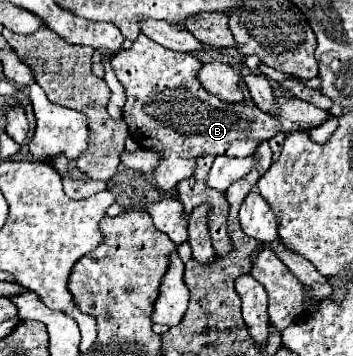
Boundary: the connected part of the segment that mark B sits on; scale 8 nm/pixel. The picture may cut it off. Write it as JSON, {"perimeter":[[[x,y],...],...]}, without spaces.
{"perimeter":[[[139,35],[139,39],[133,43],[131,49],[123,49],[117,55],[113,55],[111,65],[115,69],[119,83],[125,87],[127,101],[123,107],[123,121],[129,127],[129,135],[139,143],[139,147],[161,155],[161,161],[151,171],[151,175],[153,175],[155,185],[163,191],[171,191],[173,187],[177,187],[179,181],[193,175],[193,169],[195,169],[193,163],[199,155],[249,157],[251,151],[255,151],[255,147],[259,145],[259,139],[271,139],[277,133],[309,131],[309,129],[325,123],[327,117],[331,115],[329,111],[311,107],[311,103],[303,103],[301,99],[289,99],[285,95],[277,99],[279,117],[271,117],[271,115],[263,113],[257,105],[247,107],[245,103],[233,103],[231,107],[227,107],[227,103],[219,103],[219,99],[215,99],[215,95],[207,95],[207,91],[203,91],[201,83],[197,83],[195,71],[199,71],[199,67],[201,67],[197,57],[165,49],[159,43],[147,39],[145,35]]]}

